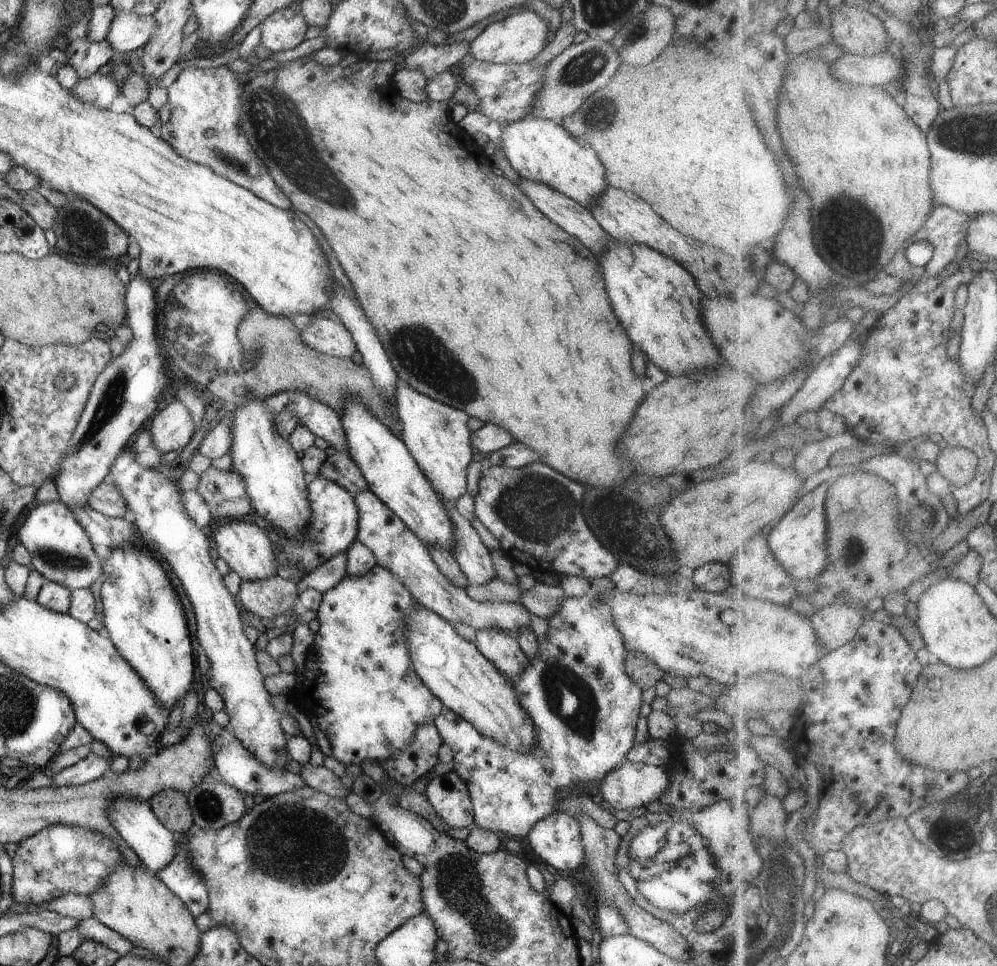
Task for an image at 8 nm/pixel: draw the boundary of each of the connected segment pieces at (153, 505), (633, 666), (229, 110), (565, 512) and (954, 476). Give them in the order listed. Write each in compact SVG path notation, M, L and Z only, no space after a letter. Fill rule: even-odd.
M129 448L127 452L124 450L119 454L119 457L112 465L108 477L109 481L123 494L127 507L133 513L134 522L132 524L136 528L140 542L148 550L154 550L160 558L164 558L172 566L173 571L180 579L180 582L182 582L182 586L184 586L196 615L196 642L204 648L204 652L206 652L210 662L207 679L211 688L216 690L224 701L223 710L229 716L228 727L231 733L265 767L273 771L286 771L285 766L290 761L289 754L286 752L288 736L284 734L279 720L276 720L276 716L274 716L276 710L274 705L272 705L272 695L265 687L265 677L258 669L255 646L244 634L243 617L240 616L238 604L234 601L235 596L232 596L226 589L223 576L218 573L218 569L216 569L208 553L212 546L208 530L200 529L190 519L180 499L182 493L179 491L176 482L169 480L165 469L154 471L152 468L147 469L143 467L135 461L134 453Z
M628 651L625 655L625 671L642 690L656 686L662 680L665 672L656 666L645 654L638 651Z
M226 66L202 69L186 67L167 88L171 115L160 128L165 140L177 155L199 165L206 165L214 174L253 192L258 198L284 210L292 209L288 200L269 175L265 164L250 146L239 125L241 86L237 73Z
M529 464L511 469L500 465L492 465L481 472L479 490L473 498L475 516L501 542L500 550L513 562L528 566L534 572L554 572L566 576L576 575L592 581L594 578L609 577L618 566L618 560L612 552L608 552L592 534L592 530L584 522L582 500L584 486L568 480L546 464Z
M950 447L940 452L936 460L940 473L951 486L966 487L976 480L981 458L976 451L966 447Z

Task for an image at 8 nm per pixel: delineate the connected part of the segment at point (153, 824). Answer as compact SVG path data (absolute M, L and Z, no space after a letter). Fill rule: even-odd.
M118 797L111 801L111 805L107 810L107 817L118 831L118 834L138 855L146 869L155 873L174 860L177 853L178 836L170 832L156 818L148 801L141 801L130 797Z

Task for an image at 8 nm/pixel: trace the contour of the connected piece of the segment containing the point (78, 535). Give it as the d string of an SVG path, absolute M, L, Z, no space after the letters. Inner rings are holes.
M62 501L40 503L28 512L26 521L17 531L19 542L31 554L31 566L47 581L74 589L89 588L98 580L102 569L96 547L73 512Z

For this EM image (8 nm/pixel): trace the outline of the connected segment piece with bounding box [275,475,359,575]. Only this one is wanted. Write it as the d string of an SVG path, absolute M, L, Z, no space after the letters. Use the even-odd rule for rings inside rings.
M318 475L308 481L308 498L312 509L312 520L309 532L305 533L304 541L290 540L283 533L277 534L275 539L275 555L277 564L282 566L299 566L310 574L318 566L325 563L339 552L344 553L357 539L359 512L355 503L355 496L341 484L332 482Z

